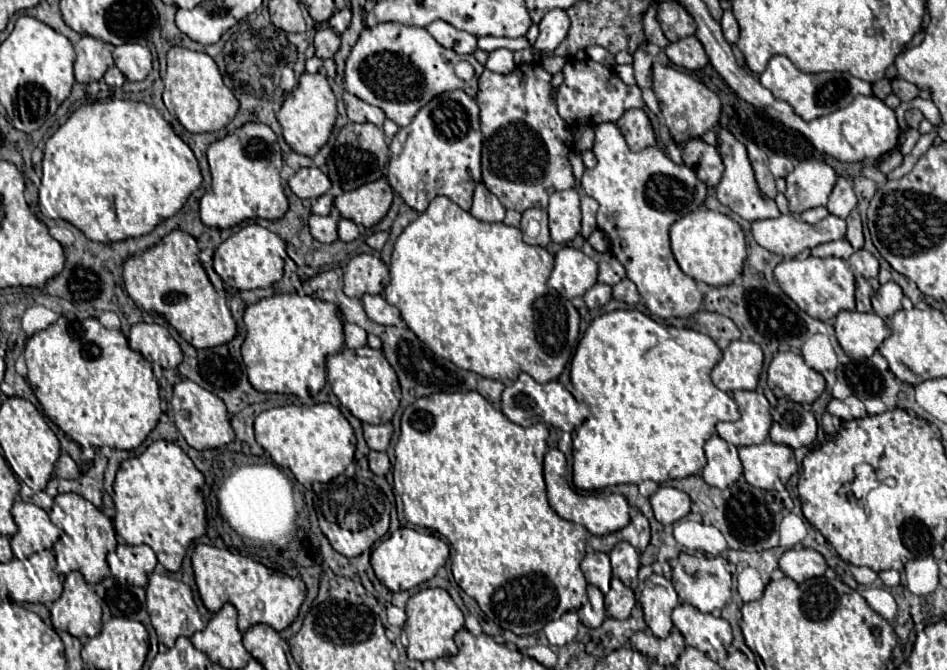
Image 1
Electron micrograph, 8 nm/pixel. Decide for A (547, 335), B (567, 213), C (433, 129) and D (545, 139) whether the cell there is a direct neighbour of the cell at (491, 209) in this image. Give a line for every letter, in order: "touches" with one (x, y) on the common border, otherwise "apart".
A: touches (484, 220)
B: apart
C: touches (472, 196)
D: touches (494, 194)

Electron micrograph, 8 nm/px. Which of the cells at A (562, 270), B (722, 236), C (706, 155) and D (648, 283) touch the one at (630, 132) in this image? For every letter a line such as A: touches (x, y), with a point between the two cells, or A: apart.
A: apart
B: apart
C: apart
D: touches (627, 143)

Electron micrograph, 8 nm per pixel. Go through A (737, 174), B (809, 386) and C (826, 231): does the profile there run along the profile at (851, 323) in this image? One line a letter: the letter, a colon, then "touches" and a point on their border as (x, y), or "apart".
A: apart
B: apart
C: apart

